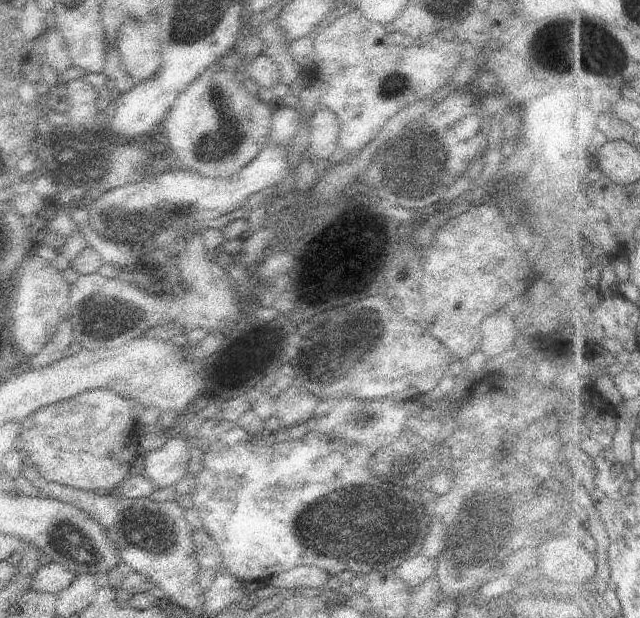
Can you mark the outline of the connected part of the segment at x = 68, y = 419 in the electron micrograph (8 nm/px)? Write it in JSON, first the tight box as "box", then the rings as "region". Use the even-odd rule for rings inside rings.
{"box":[22,389,140,493],"region":[[[90,389],[73,397],[56,401],[30,414],[22,422],[22,444],[28,460],[48,482],[60,482],[75,489],[112,493],[113,488],[128,480],[130,468],[140,454],[136,429],[137,408],[122,395],[108,389]]]}

